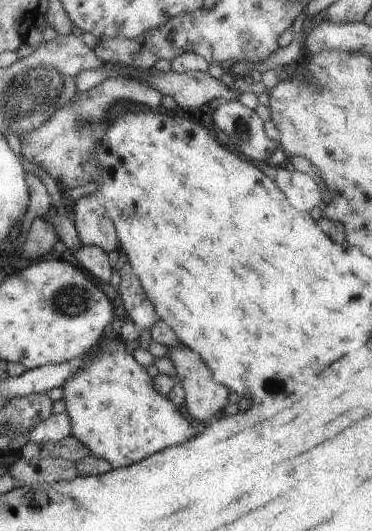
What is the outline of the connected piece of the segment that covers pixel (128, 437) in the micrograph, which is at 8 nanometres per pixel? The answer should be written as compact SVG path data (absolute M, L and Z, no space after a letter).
M111 335L104 338L103 343L96 346L99 347L99 351L61 385L61 399L71 421L71 435L87 446L91 456L107 461L113 469L141 461L152 453L180 444L195 435L193 425L185 417L181 419L181 413L174 402L157 392L145 367L137 365L131 357L131 351L115 343L116 339L117 337Z

